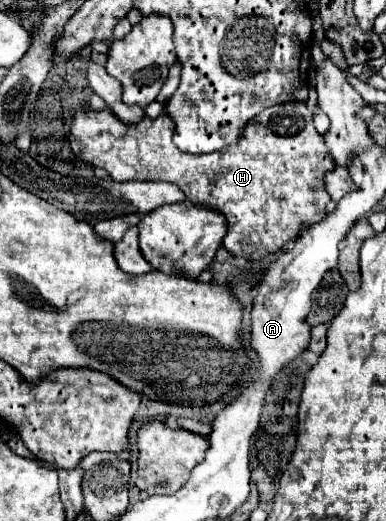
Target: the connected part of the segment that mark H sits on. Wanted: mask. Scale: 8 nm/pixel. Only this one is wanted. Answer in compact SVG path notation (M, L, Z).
M288 101L264 109L256 119L252 119L252 123L248 123L244 139L236 147L226 147L224 151L210 155L180 153L172 141L172 135L174 123L168 119L168 115L160 115L154 121L144 117L138 125L128 127L106 109L78 109L70 131L70 145L76 157L92 167L106 169L116 181L168 181L184 191L186 201L202 203L224 213L228 221L228 233L222 245L232 255L246 257L250 261L260 261L264 255L280 251L284 243L296 239L302 229L326 217L326 203L330 201L330 195L324 189L324 175L334 169L334 159L326 149L324 137L316 131L312 113L304 101Z

